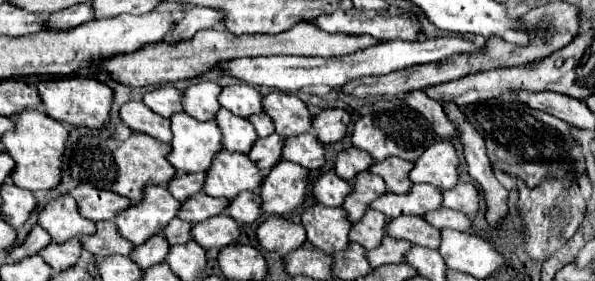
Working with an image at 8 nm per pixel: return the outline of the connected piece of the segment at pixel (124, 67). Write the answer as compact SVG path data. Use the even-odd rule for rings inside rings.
M299 23L293 29L287 29L277 35L231 35L227 29L205 29L195 33L189 41L179 43L149 43L135 53L113 57L101 63L113 79L133 87L147 87L147 85L165 85L185 79L195 79L205 75L211 65L219 65L223 61L233 61L239 57L261 57L261 55L309 55L309 57L337 57L345 53L353 53L357 49L365 49L377 43L371 37L353 37L353 35L331 35L313 25Z

